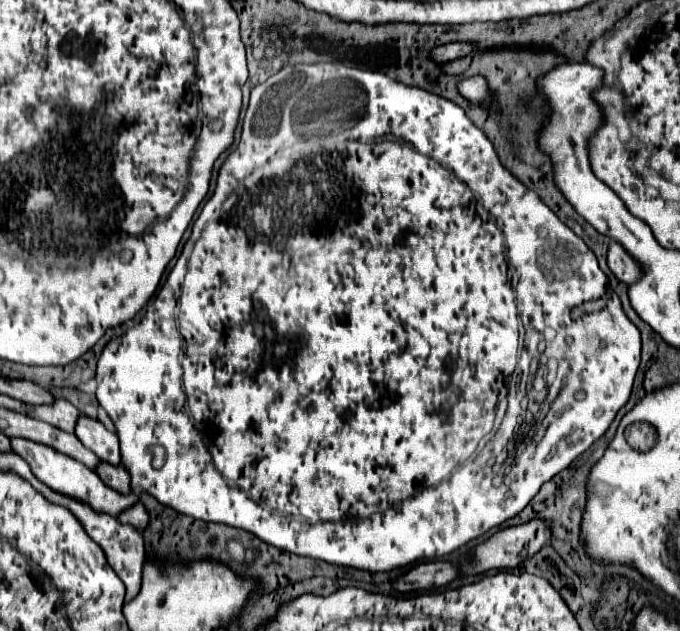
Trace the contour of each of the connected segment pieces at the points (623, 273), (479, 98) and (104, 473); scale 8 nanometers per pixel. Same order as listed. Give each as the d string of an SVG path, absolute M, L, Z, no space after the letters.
M612 241L610 247L608 247L608 267L610 271L616 275L618 281L622 283L634 283L638 277L640 277L640 269L638 265L634 263L634 259L622 249L620 243Z
M484 77L462 79L462 81L458 83L458 93L460 93L464 99L468 99L468 101L472 101L472 103L480 103L480 105L484 105L484 101L488 101L488 97L490 97Z
M100 463L94 471L96 471L98 477L102 477L104 485L112 487L118 493L130 493L130 477L128 477L128 471L122 465Z

